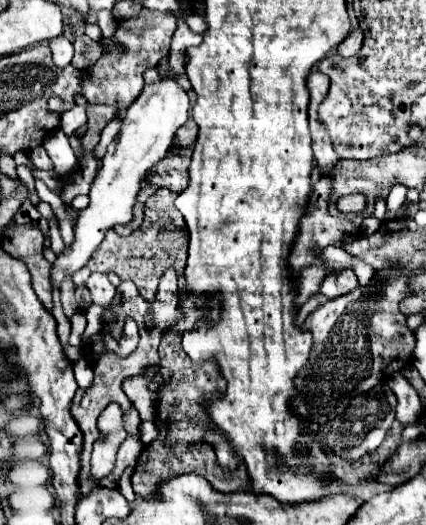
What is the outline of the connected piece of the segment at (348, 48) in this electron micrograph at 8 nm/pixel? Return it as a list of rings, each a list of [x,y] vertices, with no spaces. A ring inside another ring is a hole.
[[[352,29],[350,35],[346,37],[346,41],[342,41],[342,45],[338,45],[338,55],[352,57],[362,49],[362,43],[364,43],[362,29]]]

